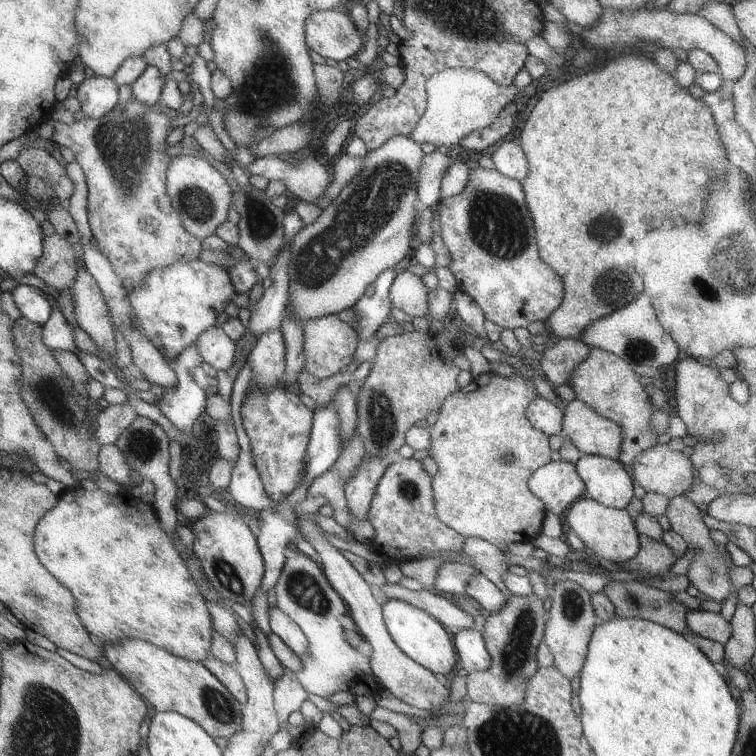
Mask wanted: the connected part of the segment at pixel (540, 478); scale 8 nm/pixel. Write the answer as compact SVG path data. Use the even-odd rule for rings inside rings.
M560 459L536 470L528 488L544 501L547 512L561 515L584 492L584 479L576 472L576 463Z

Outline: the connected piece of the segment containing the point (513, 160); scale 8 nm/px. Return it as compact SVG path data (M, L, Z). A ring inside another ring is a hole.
M517 141L499 142L489 155L500 174L523 181L529 171L528 159Z

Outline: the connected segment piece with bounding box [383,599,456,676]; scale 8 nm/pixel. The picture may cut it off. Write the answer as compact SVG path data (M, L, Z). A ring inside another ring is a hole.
M389 599L383 604L383 617L388 632L404 654L434 674L442 674L442 676L450 674L450 670L456 666L456 652L446 628L439 619L428 616L427 611L416 608L408 602L396 599Z

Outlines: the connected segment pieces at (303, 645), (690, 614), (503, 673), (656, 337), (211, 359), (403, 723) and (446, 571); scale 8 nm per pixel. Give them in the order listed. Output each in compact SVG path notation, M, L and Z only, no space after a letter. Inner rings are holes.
M278 606L268 608L268 618L271 632L284 641L286 646L298 656L308 654L308 639L302 629L286 612Z
M689 610L686 614L688 633L694 636L726 644L732 636L731 620L726 620L721 613L704 610Z
M512 593L500 612L494 612L487 617L482 632L491 653L491 666L488 670L472 671L467 676L468 699L492 706L522 704L528 680L539 668L536 653L543 639L546 619L543 600L535 593L532 596L516 596Z
M646 292L640 294L635 301L615 310L607 317L602 317L582 332L580 341L590 347L608 350L617 354L628 362L664 368L680 359L680 347L676 340L660 326L659 313L651 303L651 298Z
M217 326L204 330L195 344L204 362L217 371L224 372L232 366L236 356L236 342L222 328Z
M378 705L372 712L370 712L371 719L381 720L392 724L398 731L399 739L401 740L401 750L404 754L414 752L420 744L422 744L422 737L424 730L419 726L412 716L394 712Z
M446 562L438 568L437 582L434 582L432 590L437 588L442 594L464 594L468 580L478 573L479 570L473 566Z

